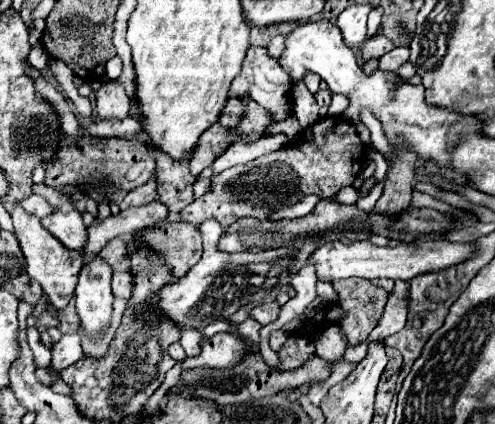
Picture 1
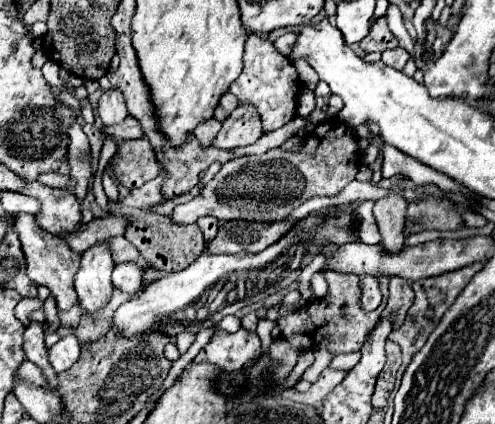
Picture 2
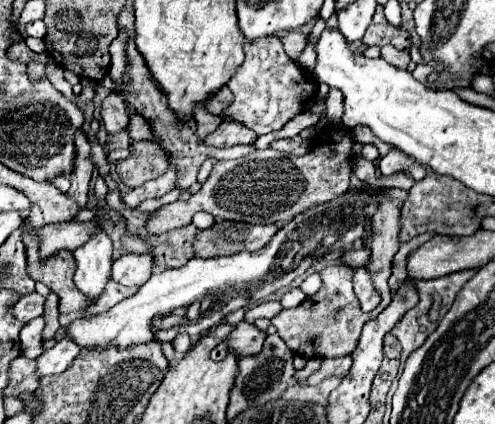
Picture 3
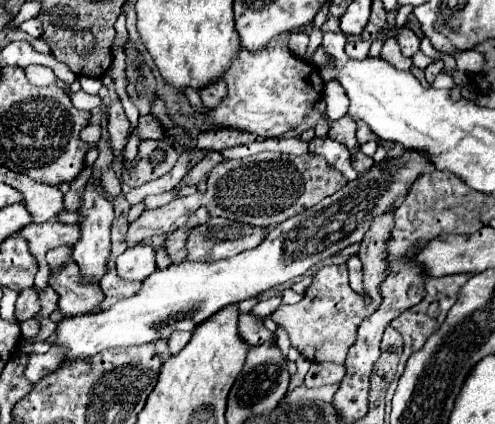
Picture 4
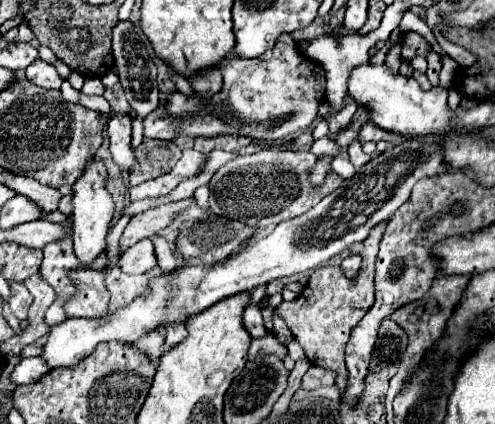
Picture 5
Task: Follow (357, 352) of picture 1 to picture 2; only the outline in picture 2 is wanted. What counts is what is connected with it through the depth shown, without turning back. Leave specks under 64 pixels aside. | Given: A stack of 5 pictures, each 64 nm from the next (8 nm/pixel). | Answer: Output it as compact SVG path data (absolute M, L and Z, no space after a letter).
M352 352L352 354L338 354L338 356L334 356L332 358L332 362L330 362L330 366L334 368L334 370L350 370L352 366L356 366L356 362L360 360L360 352Z

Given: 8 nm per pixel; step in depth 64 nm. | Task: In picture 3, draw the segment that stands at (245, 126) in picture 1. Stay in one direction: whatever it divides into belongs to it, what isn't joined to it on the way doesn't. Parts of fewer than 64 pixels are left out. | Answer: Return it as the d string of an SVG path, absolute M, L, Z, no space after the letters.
M222 120L218 132L220 134L216 134L216 130L212 134L208 134L204 138L204 144L214 146L214 148L228 148L234 144L252 144L258 138L254 132L250 132L248 128L244 128L242 124L232 122L232 120Z

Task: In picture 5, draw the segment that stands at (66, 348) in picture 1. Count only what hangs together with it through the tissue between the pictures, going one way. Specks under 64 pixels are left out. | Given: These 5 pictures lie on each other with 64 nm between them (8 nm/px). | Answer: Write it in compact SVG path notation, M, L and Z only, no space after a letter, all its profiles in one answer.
M24 358L12 368L10 380L14 384L32 384L32 382L40 380L40 376L44 376L48 370L50 368L46 366L44 360L40 360L40 358Z

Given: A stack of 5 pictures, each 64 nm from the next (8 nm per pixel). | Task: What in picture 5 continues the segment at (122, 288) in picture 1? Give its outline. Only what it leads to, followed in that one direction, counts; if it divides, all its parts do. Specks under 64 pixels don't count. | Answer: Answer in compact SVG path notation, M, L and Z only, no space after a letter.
M148 238L136 242L132 248L128 248L120 256L120 268L128 274L140 274L146 270L156 268L156 256L154 256L154 246Z

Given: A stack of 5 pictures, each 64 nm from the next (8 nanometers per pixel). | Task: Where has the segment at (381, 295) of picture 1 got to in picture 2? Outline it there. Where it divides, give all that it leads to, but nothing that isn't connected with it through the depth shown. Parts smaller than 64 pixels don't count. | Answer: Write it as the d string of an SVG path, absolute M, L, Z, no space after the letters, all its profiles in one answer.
M322 272L322 276L328 282L328 294L322 296L322 298L310 300L306 306L298 308L292 314L280 316L276 320L276 324L280 328L280 334L290 344L296 344L296 348L304 348L304 350L316 350L322 344L326 344L326 348L334 356L336 354L358 352L360 346L364 344L366 334L374 328L374 324L378 322L380 314L386 308L386 302L388 302L388 276L378 276L384 300L382 300L380 308L374 310L374 312L364 312L360 308L360 284L358 284L358 276L348 276L344 272Z

